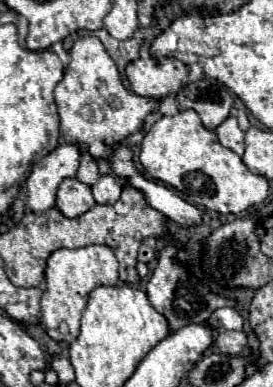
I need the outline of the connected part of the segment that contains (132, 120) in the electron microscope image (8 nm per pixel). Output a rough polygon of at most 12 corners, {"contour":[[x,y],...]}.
{"contour":[[95,36],[55,86],[61,138],[93,160],[141,130],[159,100],[131,94]]}

